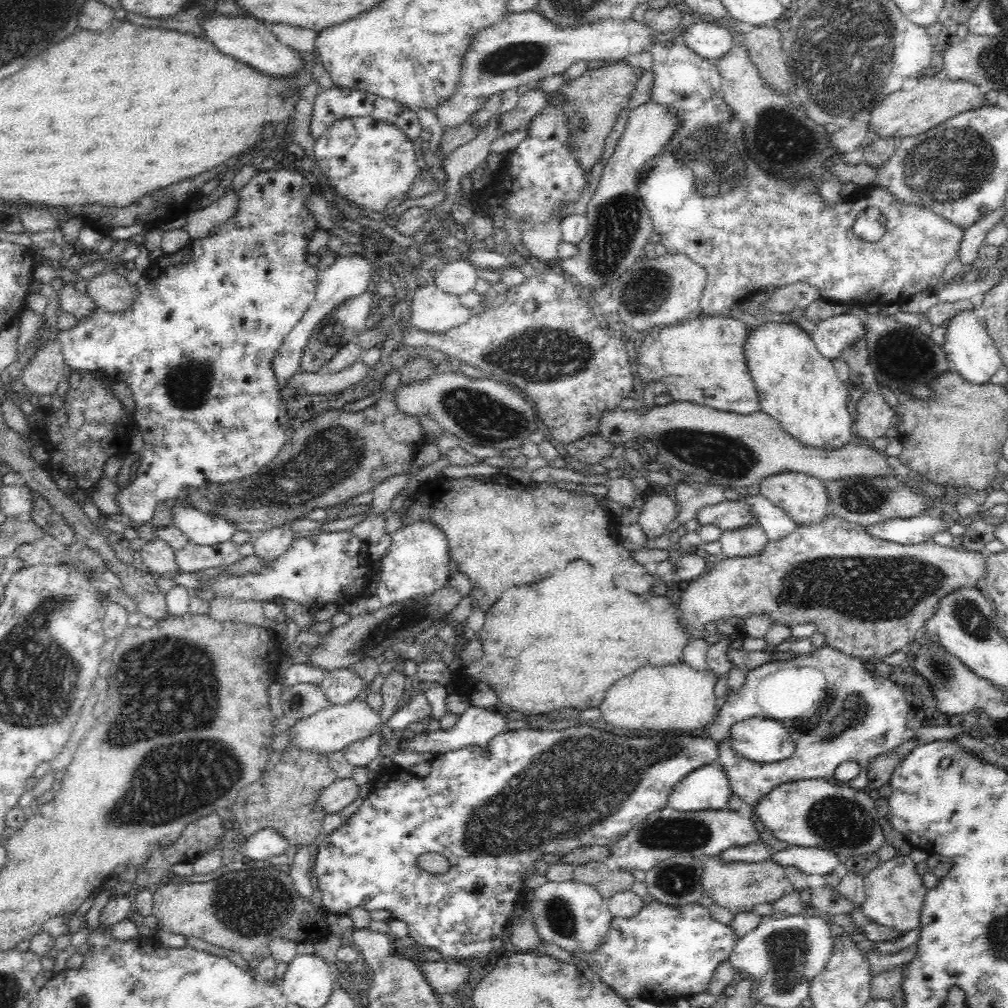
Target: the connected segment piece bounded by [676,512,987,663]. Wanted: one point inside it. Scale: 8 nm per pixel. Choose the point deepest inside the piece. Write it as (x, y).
(869, 597)

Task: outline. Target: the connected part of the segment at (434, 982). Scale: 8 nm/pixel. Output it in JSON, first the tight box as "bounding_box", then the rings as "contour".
{"bounding_box":[420,960,470,994],"contour":[[[427,960],[420,964],[426,981],[435,994],[455,994],[460,986],[465,986],[470,969],[460,964],[461,960]]]}

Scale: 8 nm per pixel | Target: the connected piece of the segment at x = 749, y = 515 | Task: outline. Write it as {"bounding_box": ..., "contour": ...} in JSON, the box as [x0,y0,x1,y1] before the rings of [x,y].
{"bounding_box":[695,498,758,532],"contour":[[[740,498],[737,501],[724,500],[702,507],[695,517],[701,525],[718,525],[722,532],[758,526],[756,515]]]}

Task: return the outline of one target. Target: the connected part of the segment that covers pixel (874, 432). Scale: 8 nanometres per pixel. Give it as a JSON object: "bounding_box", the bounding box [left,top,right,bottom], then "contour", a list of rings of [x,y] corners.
{"bounding_box":[854,390,896,441],"contour":[[[866,390],[856,406],[854,429],[868,441],[884,437],[896,422],[896,411],[885,402],[881,394]]]}

